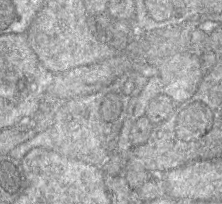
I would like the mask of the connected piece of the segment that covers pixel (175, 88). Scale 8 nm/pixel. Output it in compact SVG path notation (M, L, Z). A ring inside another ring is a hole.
M176 53L164 59L148 59L158 68L163 93L179 105L190 99L203 78L201 60L194 53Z

